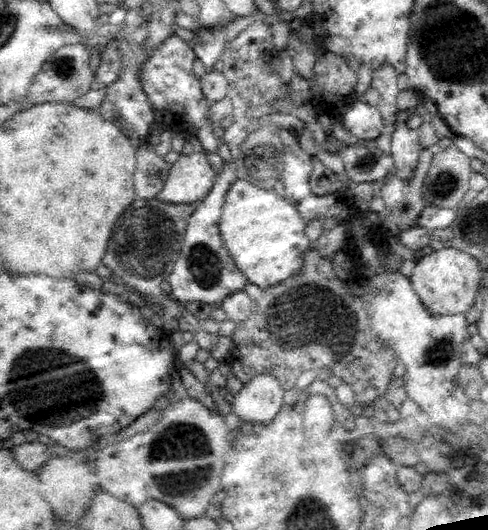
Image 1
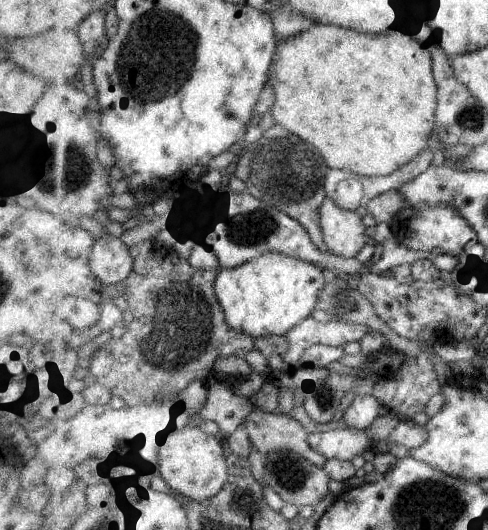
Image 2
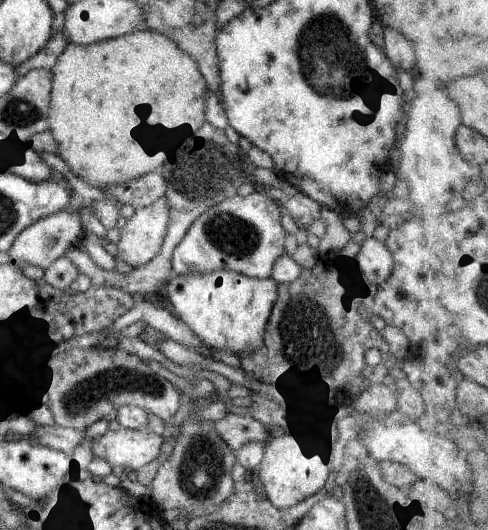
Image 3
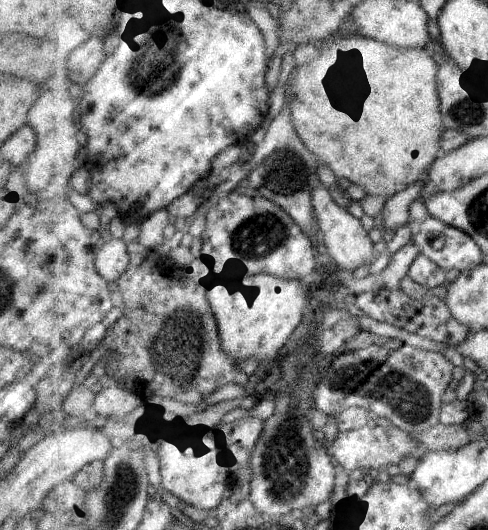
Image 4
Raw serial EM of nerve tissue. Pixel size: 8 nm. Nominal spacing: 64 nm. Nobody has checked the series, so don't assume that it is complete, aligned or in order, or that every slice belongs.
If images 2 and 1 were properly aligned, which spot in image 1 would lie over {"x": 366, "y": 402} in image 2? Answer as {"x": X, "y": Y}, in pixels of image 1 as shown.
{"x": 358, "y": 122}

